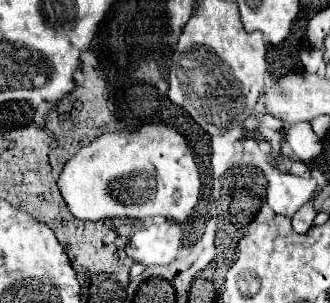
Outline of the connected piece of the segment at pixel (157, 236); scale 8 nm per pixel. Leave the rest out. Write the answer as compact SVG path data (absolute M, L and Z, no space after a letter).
M159 222L135 232L125 246L125 254L139 264L169 264L181 248L181 228L177 222Z

